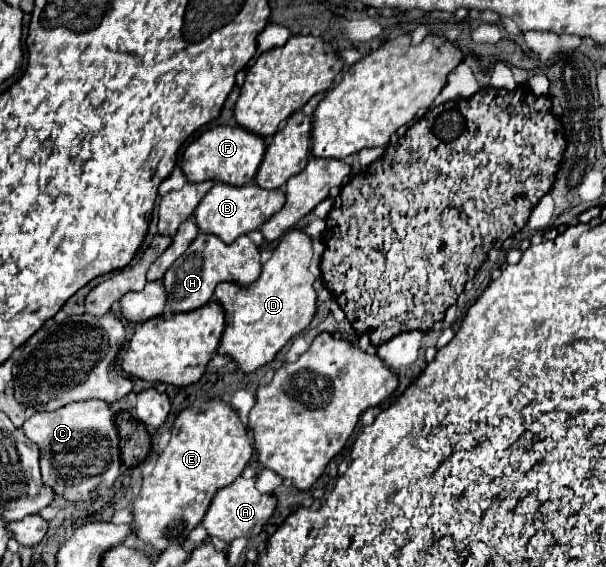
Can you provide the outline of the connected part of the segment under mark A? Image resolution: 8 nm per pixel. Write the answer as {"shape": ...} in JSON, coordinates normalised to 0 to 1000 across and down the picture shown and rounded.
{"shape":[[[391,841],[381,855],[375,855],[371,862],[365,862],[355,873],[355,880],[351,880],[351,887],[348,887],[348,894],[345,894],[345,901],[342,901],[338,915],[335,915],[335,929],[345,940],[345,947],[361,947],[361,951],[368,951],[375,958],[391,951],[391,947],[411,951],[411,947],[421,947],[421,944],[427,944],[434,937],[434,929],[441,926],[444,912],[454,901],[454,891],[457,891],[457,880],[450,873],[427,869],[421,862],[417,845]]]}

